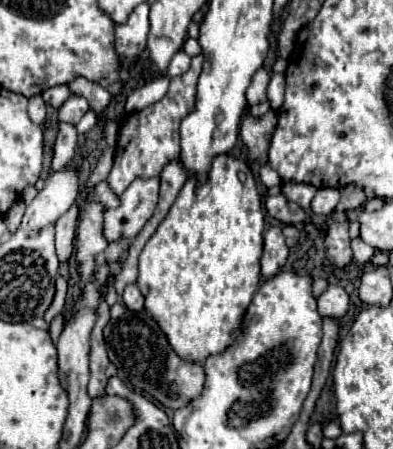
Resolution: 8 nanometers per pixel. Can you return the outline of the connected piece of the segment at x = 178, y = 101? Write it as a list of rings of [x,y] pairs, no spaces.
[[[199,54],[191,60],[191,68],[185,74],[171,78],[169,90],[159,102],[135,114],[129,114],[123,120],[121,130],[119,130],[119,140],[115,146],[115,162],[107,176],[107,182],[113,192],[123,194],[123,190],[135,178],[159,176],[161,168],[179,156],[179,122],[183,120],[183,114],[187,114],[187,110],[195,106],[195,86],[197,86],[201,68],[203,68],[203,56]]]

